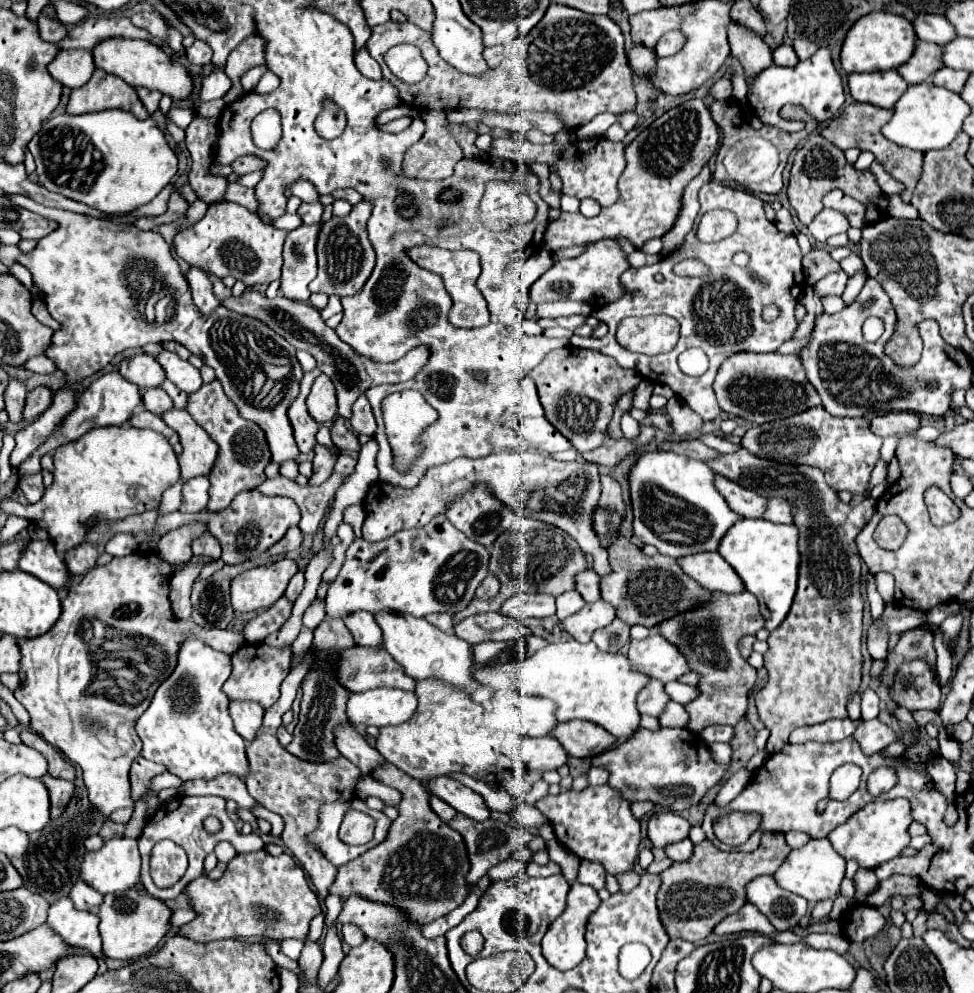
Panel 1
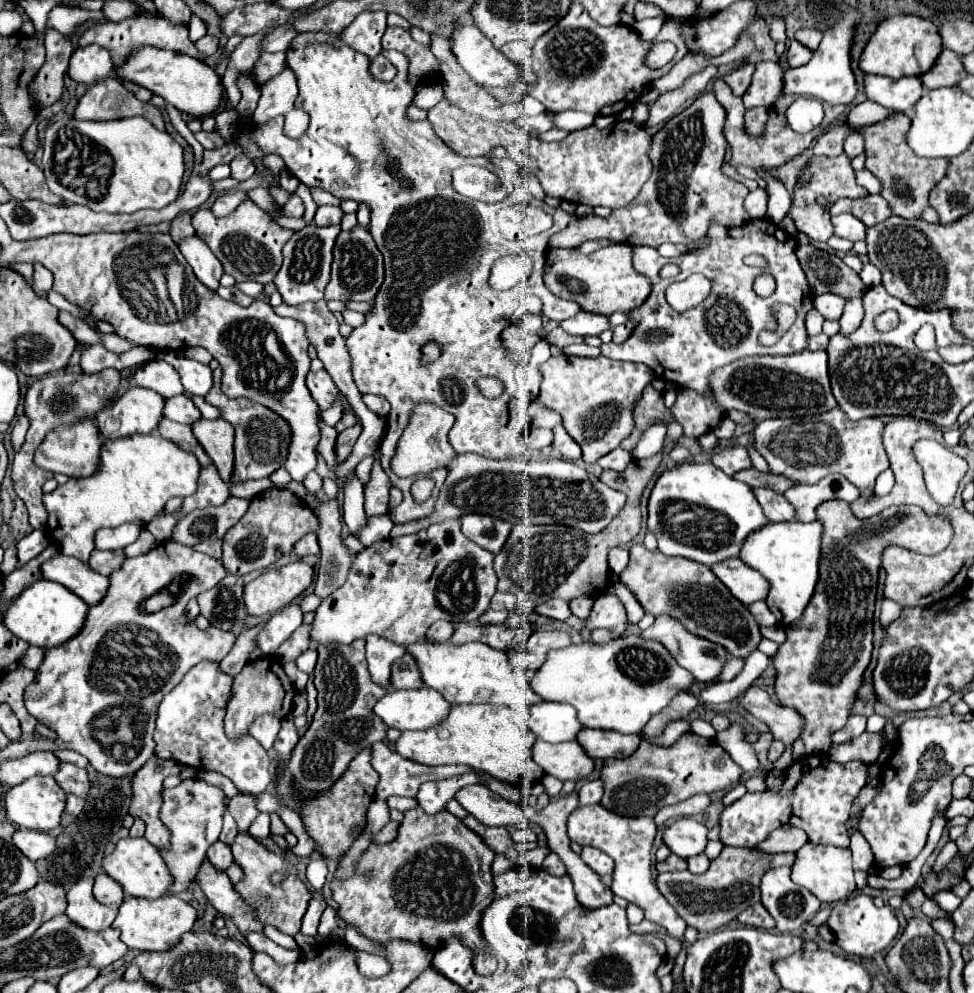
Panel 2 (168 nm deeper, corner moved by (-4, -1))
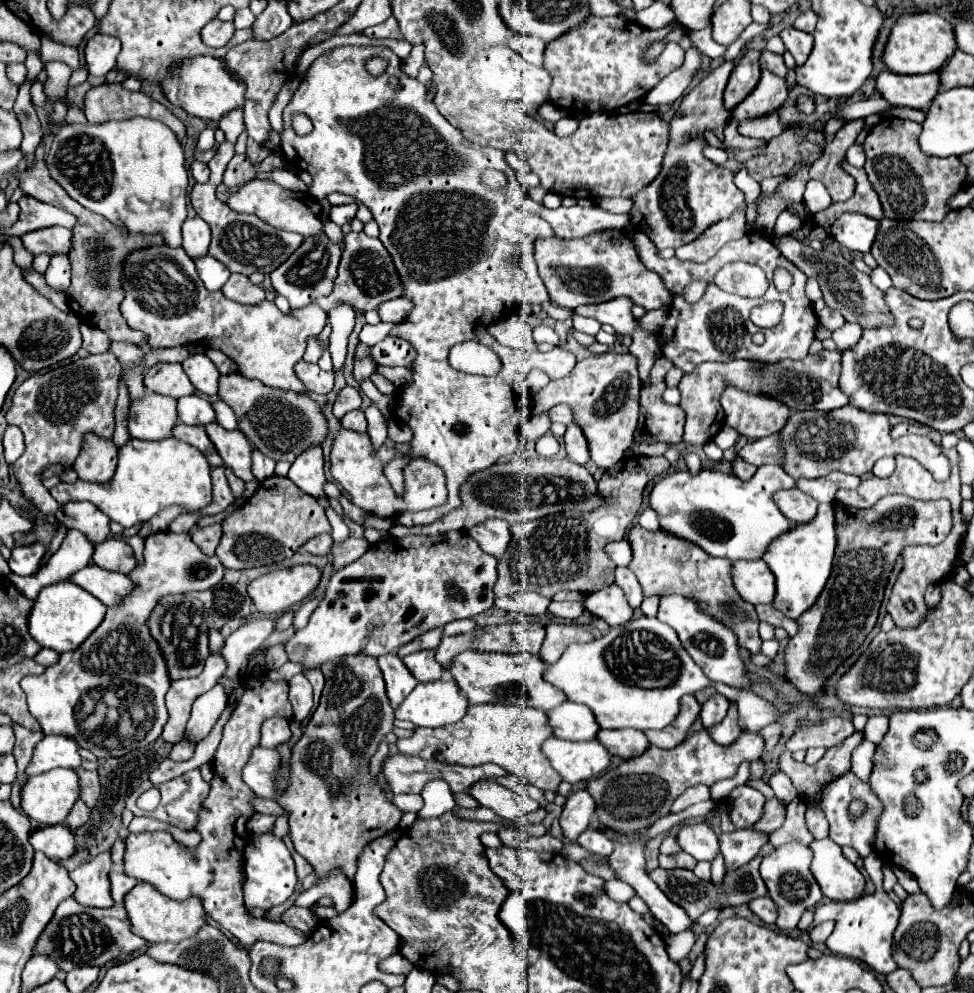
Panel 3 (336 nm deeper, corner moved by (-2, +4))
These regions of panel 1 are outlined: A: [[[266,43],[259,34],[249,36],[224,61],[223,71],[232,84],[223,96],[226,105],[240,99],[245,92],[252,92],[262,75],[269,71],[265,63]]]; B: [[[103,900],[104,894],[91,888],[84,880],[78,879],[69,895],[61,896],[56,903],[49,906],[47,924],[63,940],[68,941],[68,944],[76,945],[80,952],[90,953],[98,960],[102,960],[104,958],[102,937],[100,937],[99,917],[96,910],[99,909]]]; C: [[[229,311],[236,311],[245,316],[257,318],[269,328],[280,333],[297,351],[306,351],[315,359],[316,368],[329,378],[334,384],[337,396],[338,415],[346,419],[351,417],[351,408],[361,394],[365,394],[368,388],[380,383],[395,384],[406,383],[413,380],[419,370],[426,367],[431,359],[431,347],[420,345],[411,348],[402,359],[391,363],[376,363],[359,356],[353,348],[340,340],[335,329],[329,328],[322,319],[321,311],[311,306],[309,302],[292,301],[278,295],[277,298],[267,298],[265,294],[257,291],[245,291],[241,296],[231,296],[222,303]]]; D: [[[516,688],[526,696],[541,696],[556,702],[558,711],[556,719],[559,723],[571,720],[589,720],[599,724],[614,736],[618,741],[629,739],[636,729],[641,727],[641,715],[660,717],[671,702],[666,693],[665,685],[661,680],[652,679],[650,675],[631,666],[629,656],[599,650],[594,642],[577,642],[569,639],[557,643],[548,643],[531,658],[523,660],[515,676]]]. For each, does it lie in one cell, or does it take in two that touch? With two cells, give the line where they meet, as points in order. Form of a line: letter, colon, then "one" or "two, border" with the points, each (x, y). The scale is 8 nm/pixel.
A: two, border (264, 63), (252, 67), (241, 77), (241, 86), (245, 91)
B: two, border (69, 895), (72, 903), (77, 908), (95, 911)
C: one
D: two, border (653, 679), (636, 696), (636, 707), (641, 714)

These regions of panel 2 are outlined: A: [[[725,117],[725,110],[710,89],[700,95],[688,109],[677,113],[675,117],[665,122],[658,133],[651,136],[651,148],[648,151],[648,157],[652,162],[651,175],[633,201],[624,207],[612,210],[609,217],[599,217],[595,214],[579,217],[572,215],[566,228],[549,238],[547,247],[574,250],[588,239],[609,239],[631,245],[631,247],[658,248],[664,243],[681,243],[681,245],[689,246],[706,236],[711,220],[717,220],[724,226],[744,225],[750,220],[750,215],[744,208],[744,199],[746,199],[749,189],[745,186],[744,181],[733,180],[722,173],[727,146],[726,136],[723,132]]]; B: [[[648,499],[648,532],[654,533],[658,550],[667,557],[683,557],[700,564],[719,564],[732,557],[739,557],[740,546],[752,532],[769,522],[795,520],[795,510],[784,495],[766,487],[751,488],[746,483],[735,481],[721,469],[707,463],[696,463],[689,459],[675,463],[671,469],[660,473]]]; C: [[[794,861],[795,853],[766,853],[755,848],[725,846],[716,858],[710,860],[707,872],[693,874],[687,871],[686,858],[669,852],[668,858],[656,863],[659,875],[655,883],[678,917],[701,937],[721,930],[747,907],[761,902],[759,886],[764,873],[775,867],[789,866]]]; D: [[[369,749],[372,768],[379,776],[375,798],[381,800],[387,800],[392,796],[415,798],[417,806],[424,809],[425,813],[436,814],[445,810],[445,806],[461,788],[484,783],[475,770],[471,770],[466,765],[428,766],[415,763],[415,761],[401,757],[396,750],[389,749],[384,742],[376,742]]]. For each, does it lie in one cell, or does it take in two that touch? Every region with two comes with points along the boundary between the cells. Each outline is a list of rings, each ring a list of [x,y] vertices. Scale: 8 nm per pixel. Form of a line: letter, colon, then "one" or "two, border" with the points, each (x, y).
A: one
B: two, border (752, 488), (751, 493), (763, 515), (769, 521)
C: two, border (686, 870), (672, 871), (659, 873)
D: two, border (471, 770), (456, 773), (446, 778), (428, 780), (418, 788), (415, 798)

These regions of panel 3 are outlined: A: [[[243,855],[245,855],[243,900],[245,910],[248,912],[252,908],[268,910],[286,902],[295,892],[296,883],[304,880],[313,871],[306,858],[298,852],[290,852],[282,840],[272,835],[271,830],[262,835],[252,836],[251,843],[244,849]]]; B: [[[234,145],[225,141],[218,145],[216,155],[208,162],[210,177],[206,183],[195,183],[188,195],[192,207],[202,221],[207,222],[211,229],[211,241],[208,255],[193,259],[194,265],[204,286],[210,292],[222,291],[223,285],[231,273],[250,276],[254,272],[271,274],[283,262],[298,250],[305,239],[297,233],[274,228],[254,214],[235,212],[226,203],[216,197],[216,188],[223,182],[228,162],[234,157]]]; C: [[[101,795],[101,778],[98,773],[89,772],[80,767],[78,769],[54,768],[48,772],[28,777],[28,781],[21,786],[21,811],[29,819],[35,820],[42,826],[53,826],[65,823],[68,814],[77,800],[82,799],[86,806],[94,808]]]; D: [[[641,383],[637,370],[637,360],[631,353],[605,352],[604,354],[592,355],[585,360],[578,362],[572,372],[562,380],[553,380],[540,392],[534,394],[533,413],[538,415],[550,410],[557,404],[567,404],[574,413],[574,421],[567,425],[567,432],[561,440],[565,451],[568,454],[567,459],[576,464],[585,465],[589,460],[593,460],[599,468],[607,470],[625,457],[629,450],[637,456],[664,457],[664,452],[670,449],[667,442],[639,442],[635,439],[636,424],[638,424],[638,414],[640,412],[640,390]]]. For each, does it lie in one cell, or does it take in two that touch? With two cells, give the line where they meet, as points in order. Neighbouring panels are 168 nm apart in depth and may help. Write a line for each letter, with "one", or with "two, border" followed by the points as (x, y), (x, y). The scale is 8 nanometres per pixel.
A: two, border (291, 852), (295, 876), (299, 880)
B: two, border (208, 255), (213, 256), (231, 272)
C: two, border (76, 769), (79, 784), (81, 798)
D: two, border (574, 423), (582, 430), (585, 436), (591, 459)

